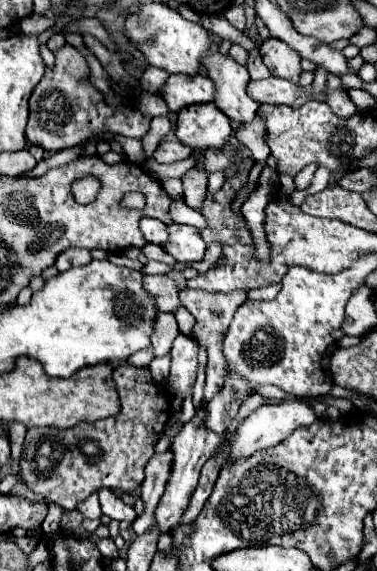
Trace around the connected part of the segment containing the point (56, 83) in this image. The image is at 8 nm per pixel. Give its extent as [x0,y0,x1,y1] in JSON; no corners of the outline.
[26,45,150,153]

